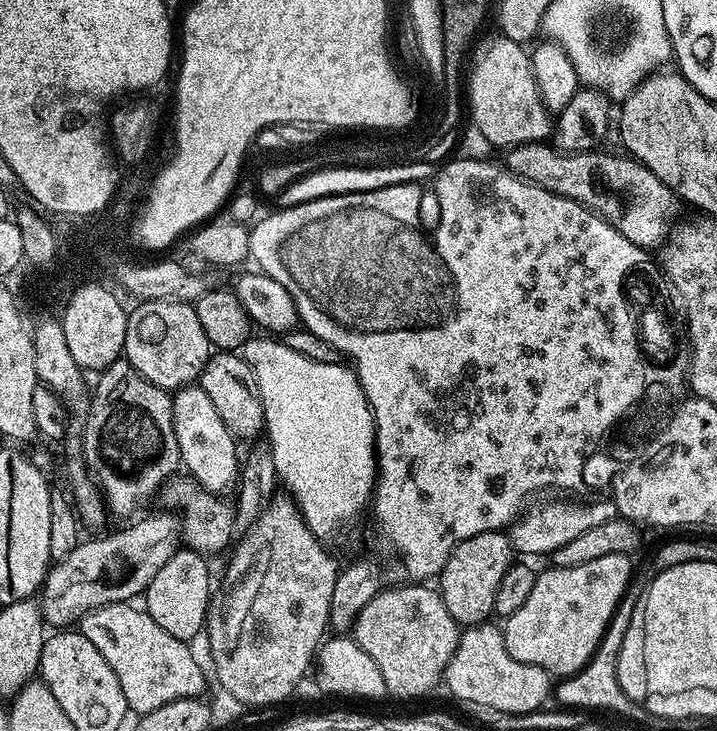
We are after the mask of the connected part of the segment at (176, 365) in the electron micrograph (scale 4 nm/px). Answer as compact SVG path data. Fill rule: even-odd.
M146 300L135 306L137 308L133 307L128 313L123 359L134 366L134 370L138 370L146 382L154 382L154 386L159 388L175 390L197 383L214 349L206 338L206 330L202 330L202 322L198 322L195 307L177 300Z

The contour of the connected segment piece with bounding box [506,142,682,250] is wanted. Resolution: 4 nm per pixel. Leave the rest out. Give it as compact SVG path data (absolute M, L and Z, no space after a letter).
M544 142L517 144L507 149L506 167L526 182L542 186L542 190L550 190L562 198L570 198L598 213L614 226L614 230L618 230L618 234L630 238L630 242L638 247L659 249L674 227L675 216L682 209L681 201L657 176L650 174L646 166L631 156L598 151L564 152Z

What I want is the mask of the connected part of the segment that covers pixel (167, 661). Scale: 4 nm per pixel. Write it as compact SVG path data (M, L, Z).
M132 602L123 604L107 604L80 619L78 630L90 642L94 642L98 654L110 662L110 670L118 674L118 686L122 686L122 694L126 694L126 702L133 713L143 714L150 710L158 710L158 706L166 706L166 702L190 700L201 695L204 688L204 672L191 652L189 645L183 640L174 638L174 634L166 634L154 618L143 607L135 608Z

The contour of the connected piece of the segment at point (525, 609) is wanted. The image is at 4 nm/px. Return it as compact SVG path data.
M615 552L606 554L606 558L594 558L594 562L582 562L582 566L545 567L545 572L541 571L537 575L534 591L526 597L526 603L503 621L502 631L506 650L510 650L510 658L518 658L518 662L538 666L556 678L573 676L579 672L596 653L600 639L603 638L604 631L628 588L634 571L634 564L628 560L631 559L627 555Z

